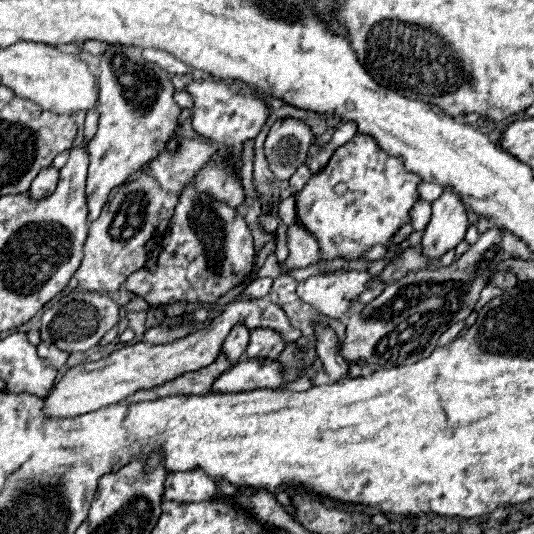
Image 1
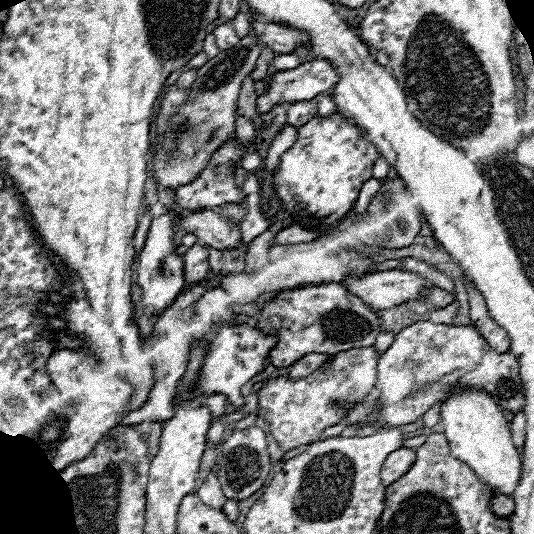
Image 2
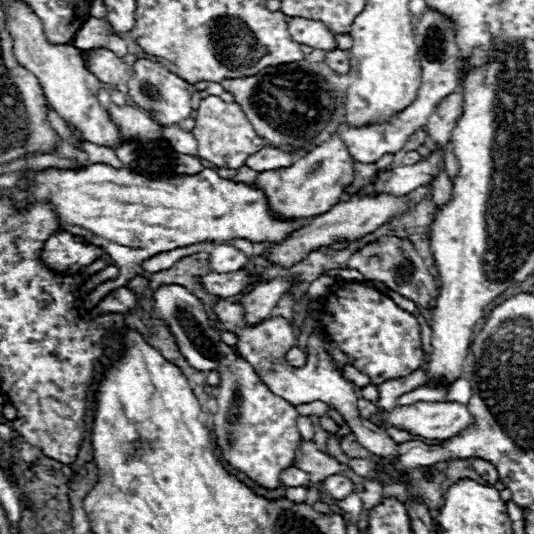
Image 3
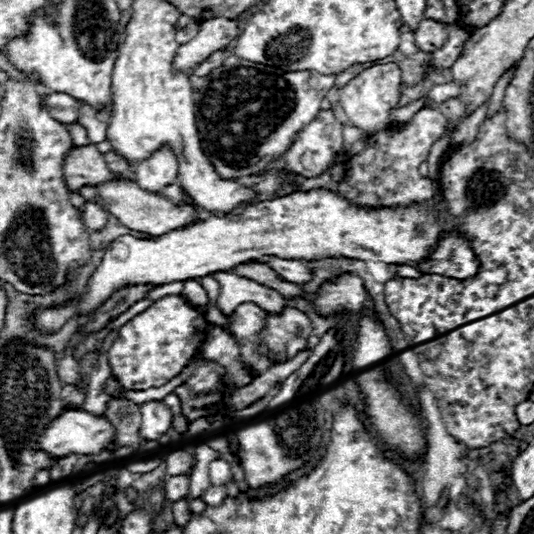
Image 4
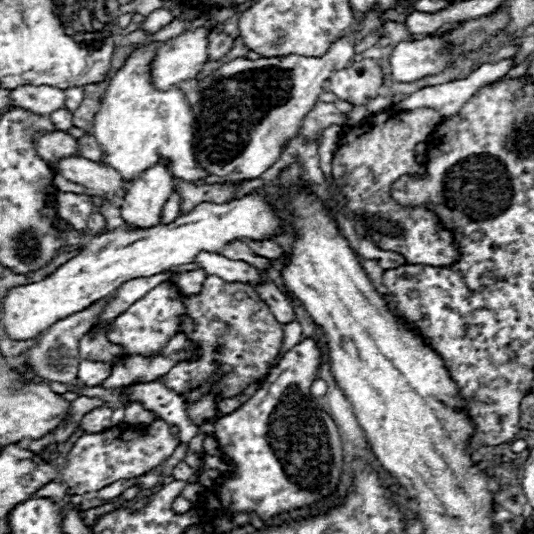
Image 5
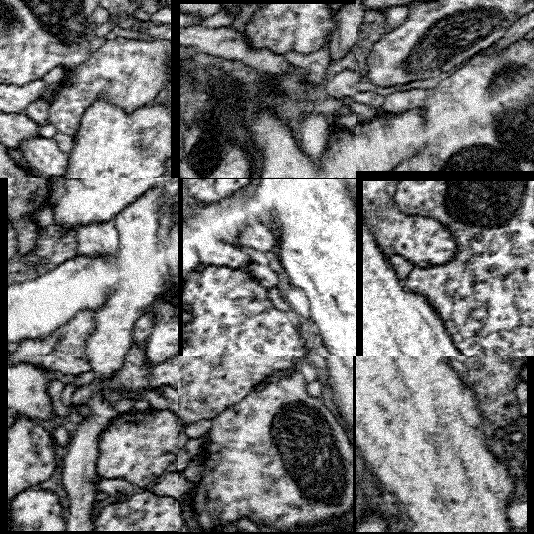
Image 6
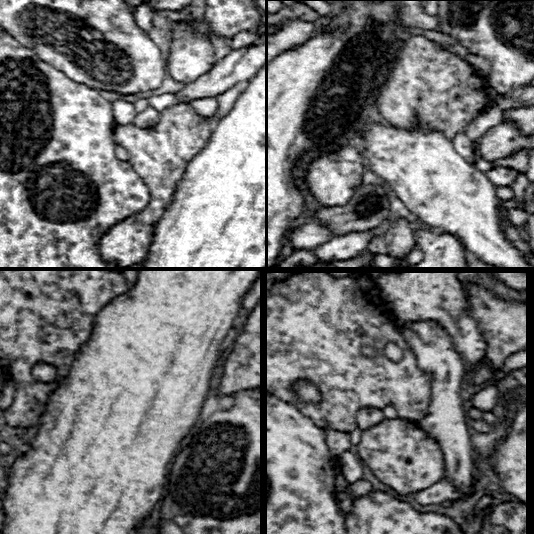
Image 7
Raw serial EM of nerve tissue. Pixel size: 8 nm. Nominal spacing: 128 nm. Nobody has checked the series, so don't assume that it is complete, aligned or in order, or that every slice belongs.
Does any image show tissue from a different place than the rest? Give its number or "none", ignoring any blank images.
none

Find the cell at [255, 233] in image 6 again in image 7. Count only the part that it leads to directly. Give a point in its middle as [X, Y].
[307, 236]

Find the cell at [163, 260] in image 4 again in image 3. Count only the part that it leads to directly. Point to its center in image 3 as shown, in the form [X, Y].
[132, 219]

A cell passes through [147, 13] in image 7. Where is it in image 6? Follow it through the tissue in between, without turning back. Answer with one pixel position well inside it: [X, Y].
[395, 16]

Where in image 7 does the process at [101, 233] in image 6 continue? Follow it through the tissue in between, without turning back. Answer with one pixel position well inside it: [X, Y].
[429, 291]

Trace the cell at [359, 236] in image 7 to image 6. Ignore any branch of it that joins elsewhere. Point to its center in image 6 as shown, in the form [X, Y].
[218, 254]

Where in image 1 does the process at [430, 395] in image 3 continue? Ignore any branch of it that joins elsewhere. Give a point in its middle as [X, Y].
[420, 214]

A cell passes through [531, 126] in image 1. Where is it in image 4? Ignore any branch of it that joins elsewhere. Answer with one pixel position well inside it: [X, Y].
[45, 517]

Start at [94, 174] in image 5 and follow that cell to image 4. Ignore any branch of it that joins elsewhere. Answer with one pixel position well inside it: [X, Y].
[154, 216]

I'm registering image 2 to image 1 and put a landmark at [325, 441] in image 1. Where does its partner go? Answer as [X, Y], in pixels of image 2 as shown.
[82, 235]

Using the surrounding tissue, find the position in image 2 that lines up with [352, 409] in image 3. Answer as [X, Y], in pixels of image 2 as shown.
[281, 106]

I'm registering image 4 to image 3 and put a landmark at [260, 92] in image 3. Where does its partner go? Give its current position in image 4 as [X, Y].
[276, 98]

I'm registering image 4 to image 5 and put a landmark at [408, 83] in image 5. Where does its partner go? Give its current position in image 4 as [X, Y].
[411, 90]

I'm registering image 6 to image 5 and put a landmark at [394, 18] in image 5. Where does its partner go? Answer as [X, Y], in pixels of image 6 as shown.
[388, 13]

